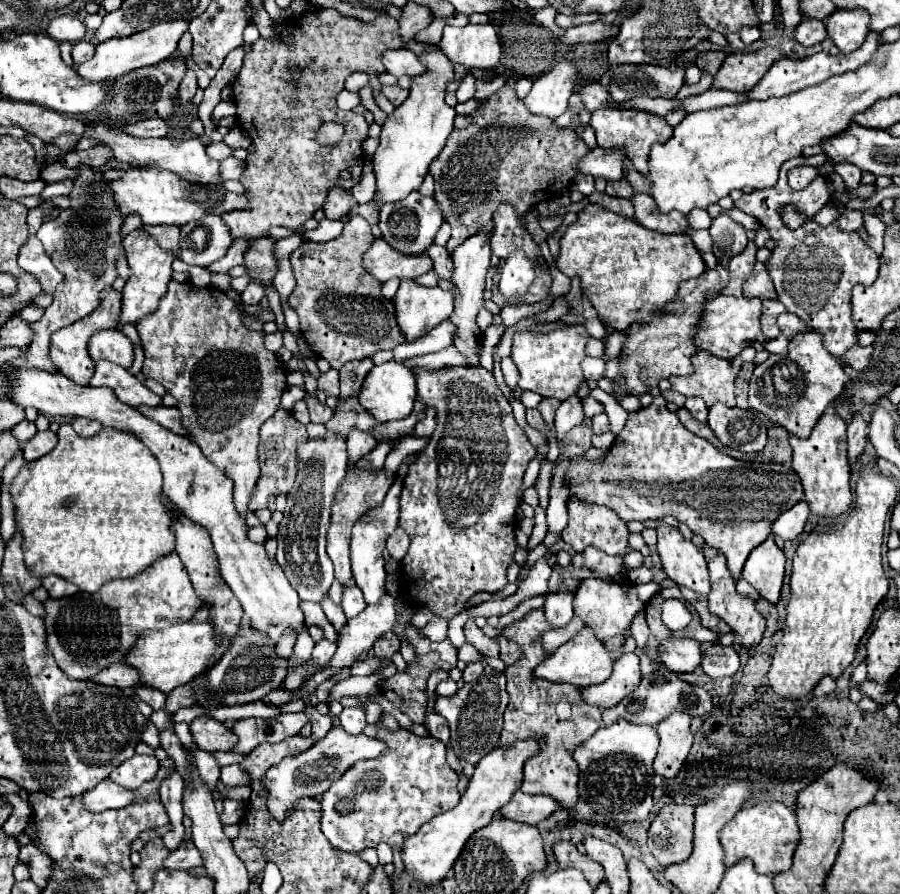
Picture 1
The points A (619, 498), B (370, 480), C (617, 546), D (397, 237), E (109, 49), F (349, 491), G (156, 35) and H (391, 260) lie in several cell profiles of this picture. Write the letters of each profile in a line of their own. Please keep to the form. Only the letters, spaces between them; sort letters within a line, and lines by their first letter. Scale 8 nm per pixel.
A
B F
C
D
E G
H

